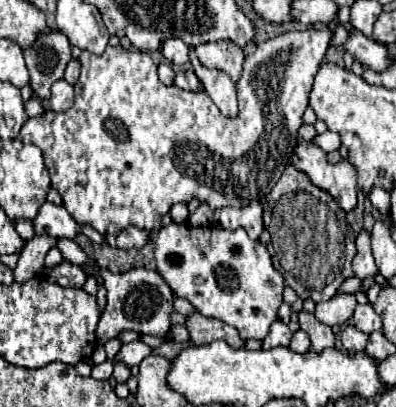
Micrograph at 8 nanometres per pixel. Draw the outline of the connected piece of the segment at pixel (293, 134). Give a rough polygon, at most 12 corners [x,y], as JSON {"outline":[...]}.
{"outline":[[325,31],[255,45],[239,115],[83,51],[75,105],[21,127],[81,225],[263,201]]}

